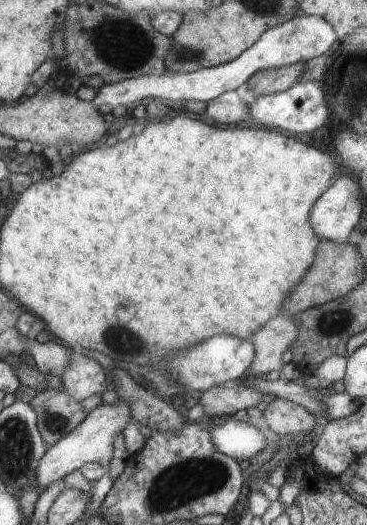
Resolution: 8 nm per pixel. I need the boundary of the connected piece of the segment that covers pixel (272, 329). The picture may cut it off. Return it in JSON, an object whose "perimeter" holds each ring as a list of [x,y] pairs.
{"perimeter":[[[278,315],[267,321],[251,338],[255,358],[247,374],[265,376],[271,370],[281,372],[283,353],[298,337],[298,322],[292,315]]]}

